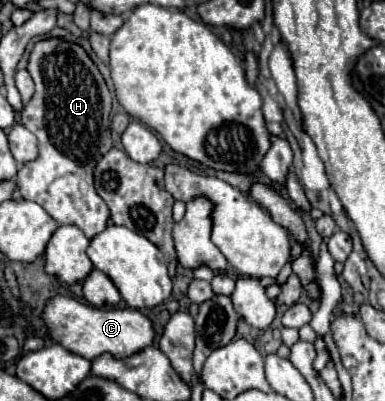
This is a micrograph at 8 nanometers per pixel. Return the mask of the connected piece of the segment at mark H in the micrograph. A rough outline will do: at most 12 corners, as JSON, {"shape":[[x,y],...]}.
{"shape":[[44,38],[22,124],[38,158],[16,188],[94,238],[94,166],[112,94],[76,42]]}

